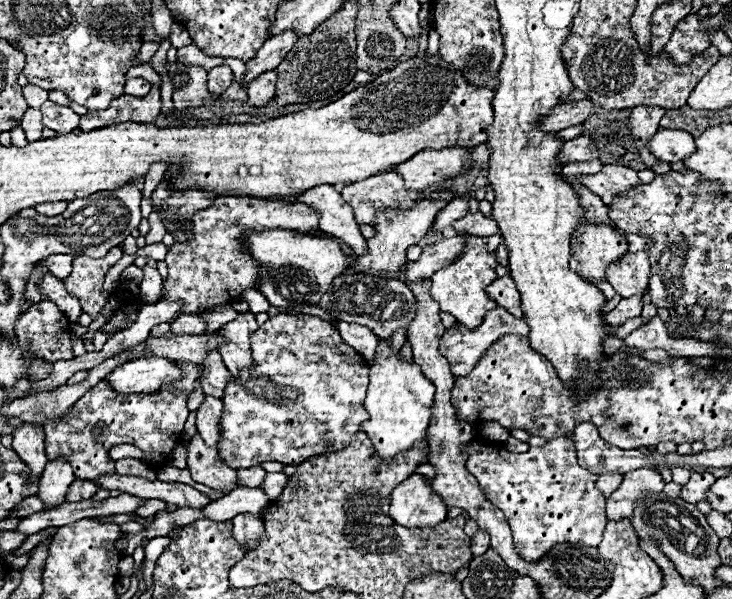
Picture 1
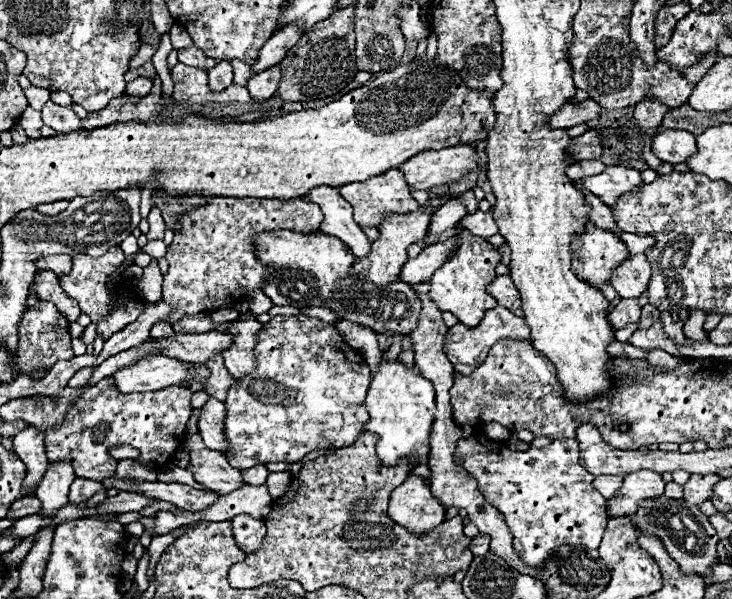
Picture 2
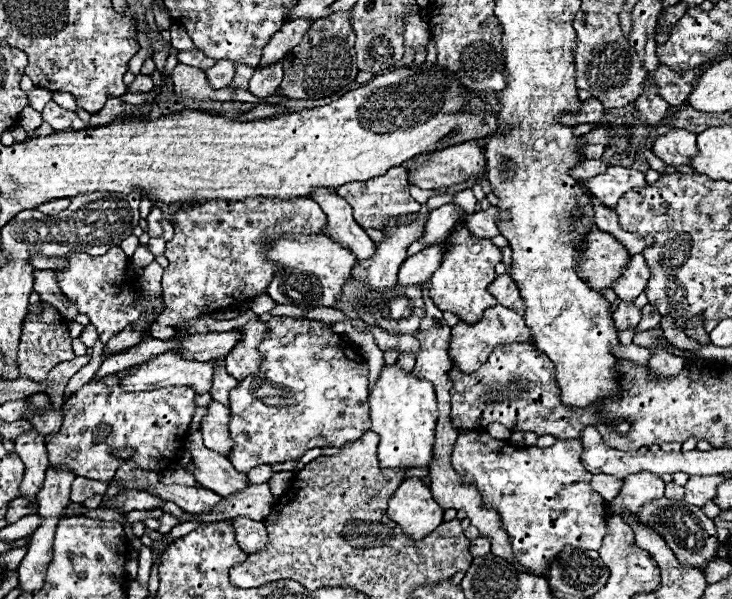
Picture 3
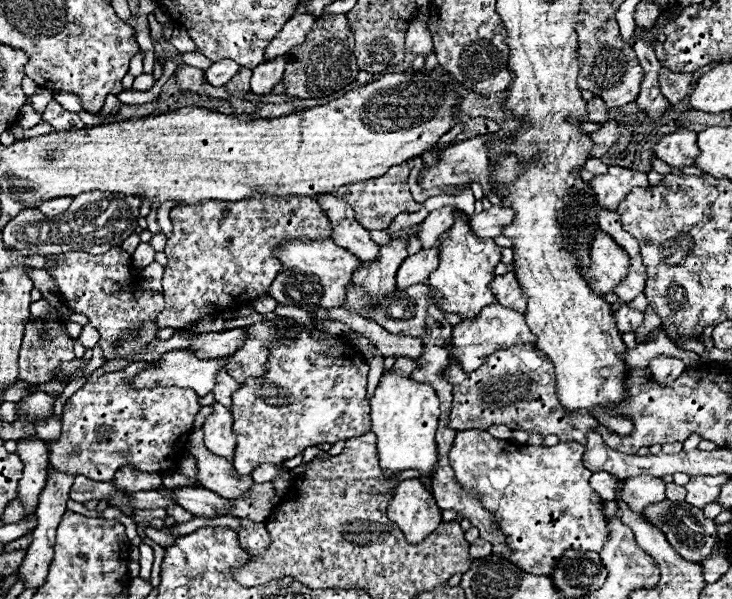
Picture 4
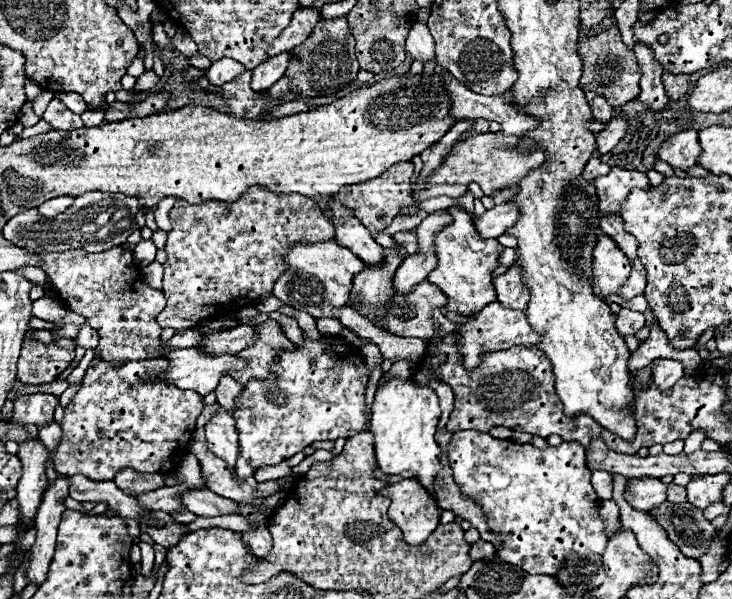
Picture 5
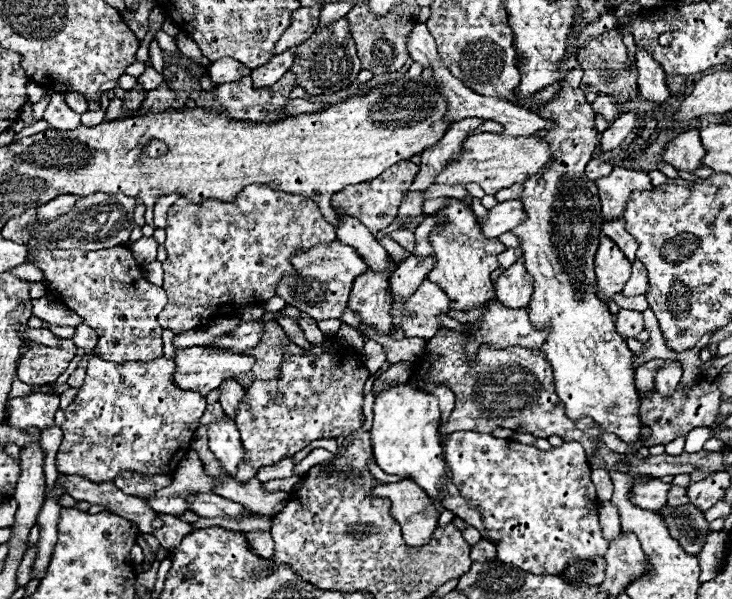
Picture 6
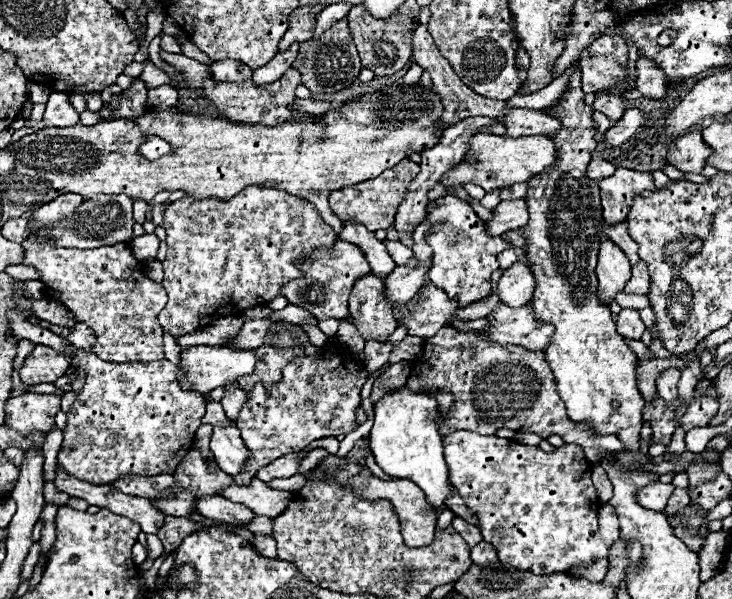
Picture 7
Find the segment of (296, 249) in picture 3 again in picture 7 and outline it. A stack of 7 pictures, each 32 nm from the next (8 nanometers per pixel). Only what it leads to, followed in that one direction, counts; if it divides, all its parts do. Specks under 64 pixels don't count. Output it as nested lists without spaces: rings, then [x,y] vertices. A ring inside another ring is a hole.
[[[336,240],[332,254],[328,250],[316,250],[310,256],[310,260],[302,262],[302,270],[306,272],[306,278],[290,280],[288,284],[282,286],[282,294],[290,300],[290,304],[306,308],[318,320],[344,318],[348,312],[348,298],[350,298],[352,286],[356,284],[358,278],[368,276],[372,272],[362,250],[356,244],[350,244],[344,240]]]

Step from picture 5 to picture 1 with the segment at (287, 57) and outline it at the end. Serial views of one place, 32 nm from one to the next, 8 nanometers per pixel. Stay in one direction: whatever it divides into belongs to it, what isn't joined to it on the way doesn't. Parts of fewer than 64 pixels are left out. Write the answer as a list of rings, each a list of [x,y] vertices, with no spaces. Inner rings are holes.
[[[268,70],[248,84],[248,96],[250,96],[248,104],[264,106],[274,98],[274,92],[276,92],[276,70]]]

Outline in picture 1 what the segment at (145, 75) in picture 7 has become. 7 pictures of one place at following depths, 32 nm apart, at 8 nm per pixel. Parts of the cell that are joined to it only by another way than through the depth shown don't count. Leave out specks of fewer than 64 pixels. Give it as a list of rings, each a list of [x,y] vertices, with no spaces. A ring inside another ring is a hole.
[[[134,78],[134,80],[128,80],[126,86],[124,86],[124,94],[130,94],[130,96],[144,96],[148,94],[152,88],[150,82],[146,82],[144,78]]]

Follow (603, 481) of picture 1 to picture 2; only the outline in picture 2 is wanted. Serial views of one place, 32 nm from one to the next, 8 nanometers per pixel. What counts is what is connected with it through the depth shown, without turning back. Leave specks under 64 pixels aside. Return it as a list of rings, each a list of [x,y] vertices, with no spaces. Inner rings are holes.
[[[596,476],[592,486],[608,500],[610,496],[614,496],[614,492],[618,492],[618,486],[622,484],[620,476]]]

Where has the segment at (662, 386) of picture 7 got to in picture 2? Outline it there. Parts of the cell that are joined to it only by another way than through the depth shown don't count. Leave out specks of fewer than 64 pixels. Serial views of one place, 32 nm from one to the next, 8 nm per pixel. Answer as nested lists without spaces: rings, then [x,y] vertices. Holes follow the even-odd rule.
[[[650,350],[648,352],[648,362],[660,370],[676,370],[676,366],[680,366],[680,358],[672,356],[664,350]]]

